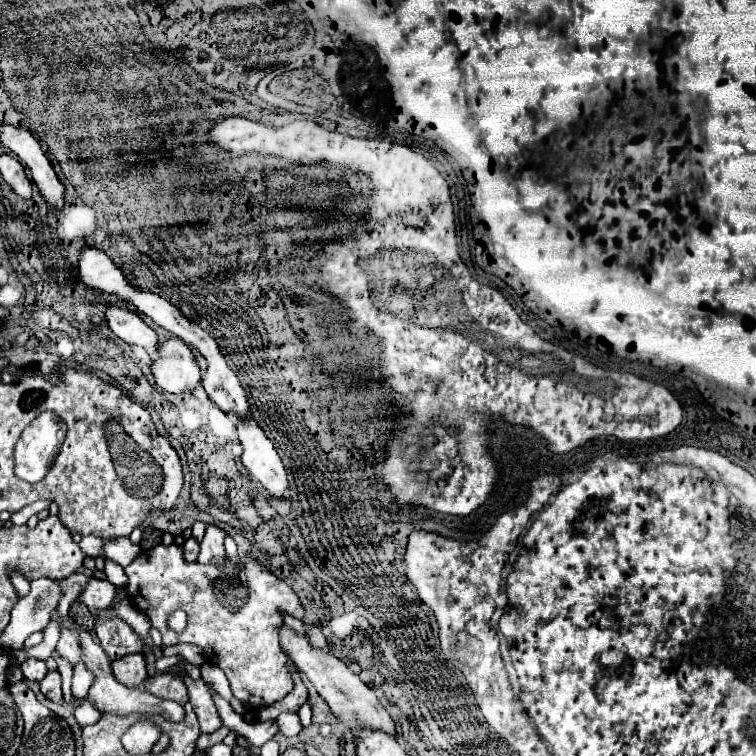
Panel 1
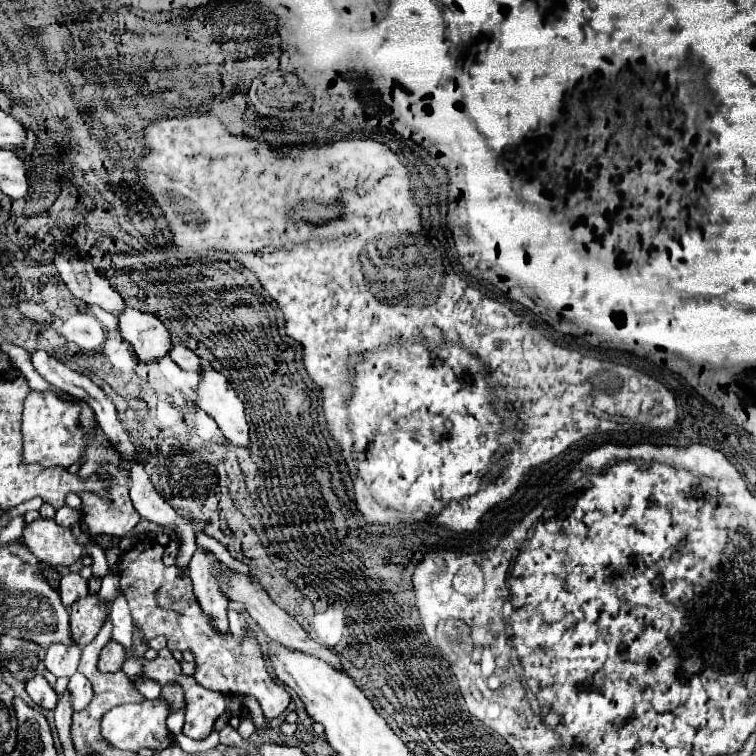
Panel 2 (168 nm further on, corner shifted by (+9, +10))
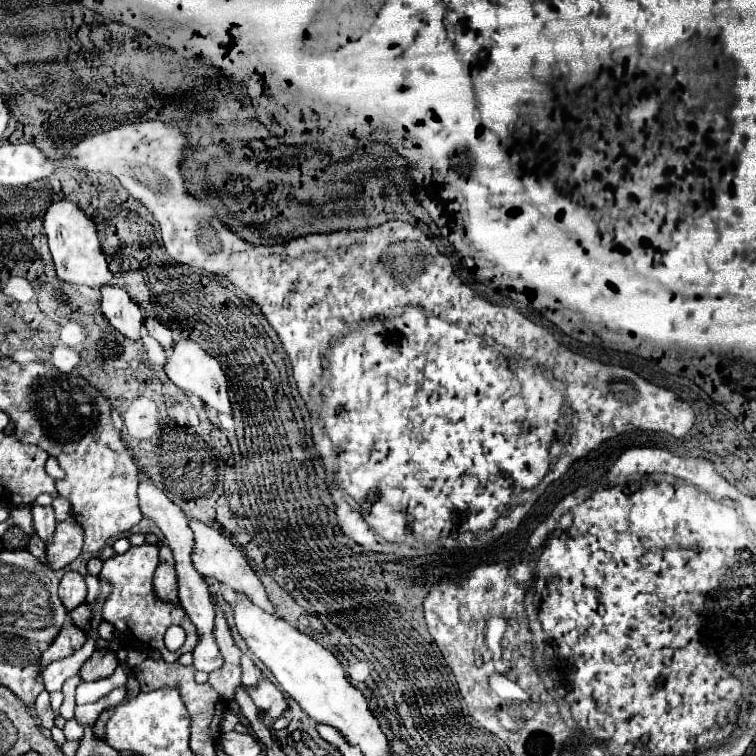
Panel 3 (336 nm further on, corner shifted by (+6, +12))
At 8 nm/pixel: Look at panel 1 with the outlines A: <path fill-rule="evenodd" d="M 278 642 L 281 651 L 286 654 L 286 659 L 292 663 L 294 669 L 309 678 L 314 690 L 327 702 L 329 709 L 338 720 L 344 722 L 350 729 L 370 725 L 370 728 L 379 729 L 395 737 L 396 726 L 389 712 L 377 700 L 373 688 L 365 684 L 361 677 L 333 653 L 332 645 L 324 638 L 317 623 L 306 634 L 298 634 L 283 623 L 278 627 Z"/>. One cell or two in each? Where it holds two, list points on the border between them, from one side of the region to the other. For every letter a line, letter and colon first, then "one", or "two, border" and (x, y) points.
A: two, border (307, 632), (306, 636), (312, 644), (332, 652)

